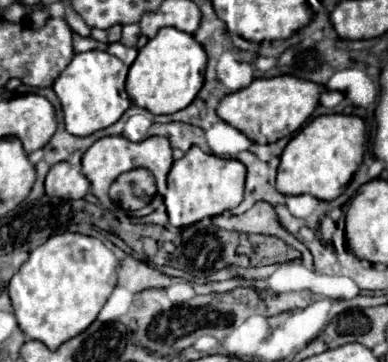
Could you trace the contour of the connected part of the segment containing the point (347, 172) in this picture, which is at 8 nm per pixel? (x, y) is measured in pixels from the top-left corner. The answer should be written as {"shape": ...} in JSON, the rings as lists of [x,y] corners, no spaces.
{"shape":[[[328,114],[306,124],[284,148],[278,166],[276,190],[280,194],[312,194],[318,200],[334,200],[352,180],[362,162],[364,122],[358,116]]]}

